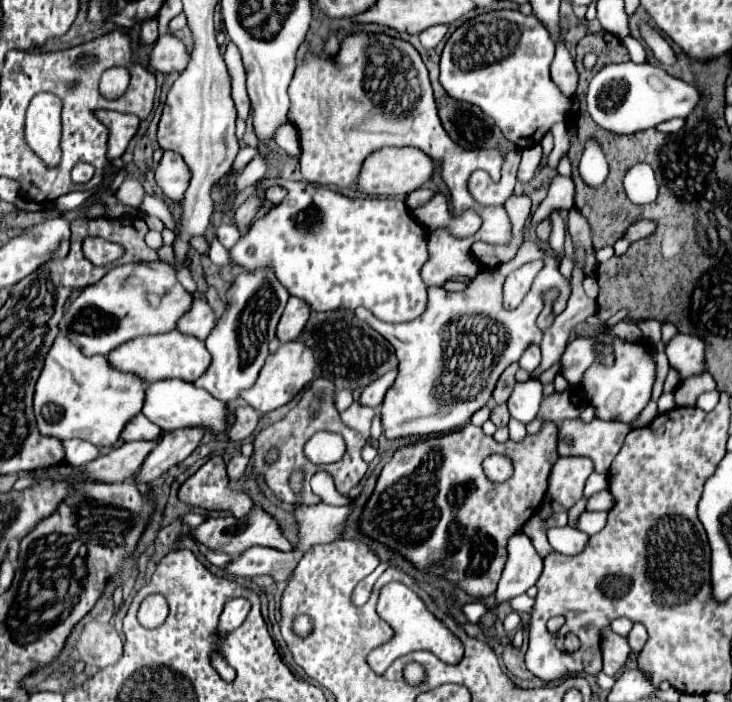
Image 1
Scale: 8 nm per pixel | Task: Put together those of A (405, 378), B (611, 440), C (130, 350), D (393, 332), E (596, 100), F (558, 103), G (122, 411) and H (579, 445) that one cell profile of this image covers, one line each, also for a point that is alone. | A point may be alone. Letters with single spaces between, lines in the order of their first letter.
A D
B H
C
E
F
G

